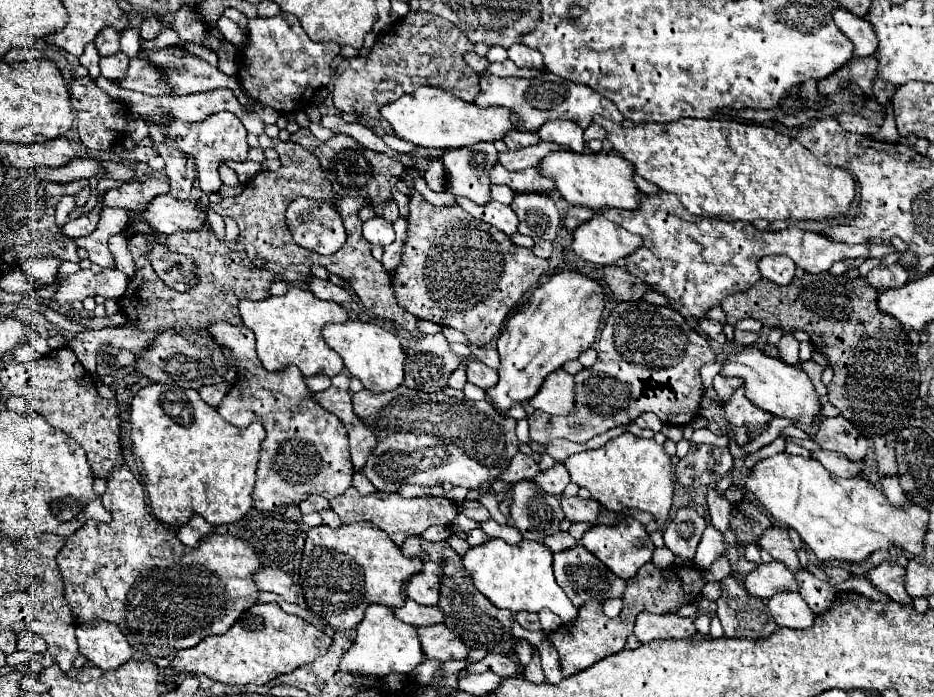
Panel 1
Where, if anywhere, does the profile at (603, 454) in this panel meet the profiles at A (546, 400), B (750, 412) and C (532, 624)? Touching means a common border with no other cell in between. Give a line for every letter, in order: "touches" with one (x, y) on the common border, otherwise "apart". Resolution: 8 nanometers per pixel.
A: apart
B: apart
C: apart

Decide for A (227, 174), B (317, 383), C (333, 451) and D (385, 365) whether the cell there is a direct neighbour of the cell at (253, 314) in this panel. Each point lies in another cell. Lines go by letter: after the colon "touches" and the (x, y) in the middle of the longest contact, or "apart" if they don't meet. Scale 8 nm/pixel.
A: apart
B: touches (319, 374)
C: touches (260, 359)
D: touches (330, 346)

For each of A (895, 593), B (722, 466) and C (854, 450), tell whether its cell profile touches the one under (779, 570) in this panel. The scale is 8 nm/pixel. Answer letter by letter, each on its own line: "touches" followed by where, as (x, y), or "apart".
A: apart
B: apart
C: apart

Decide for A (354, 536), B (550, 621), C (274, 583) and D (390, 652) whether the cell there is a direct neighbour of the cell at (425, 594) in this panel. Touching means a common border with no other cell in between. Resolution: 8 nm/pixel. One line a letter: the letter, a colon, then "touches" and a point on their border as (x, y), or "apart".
A: touches (410, 578)
B: apart
C: apart
D: apart

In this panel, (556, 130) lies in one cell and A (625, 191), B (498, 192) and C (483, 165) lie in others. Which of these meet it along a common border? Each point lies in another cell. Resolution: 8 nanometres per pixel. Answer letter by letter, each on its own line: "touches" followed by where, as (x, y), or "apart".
A: touches (572, 150)
B: apart
C: apart

